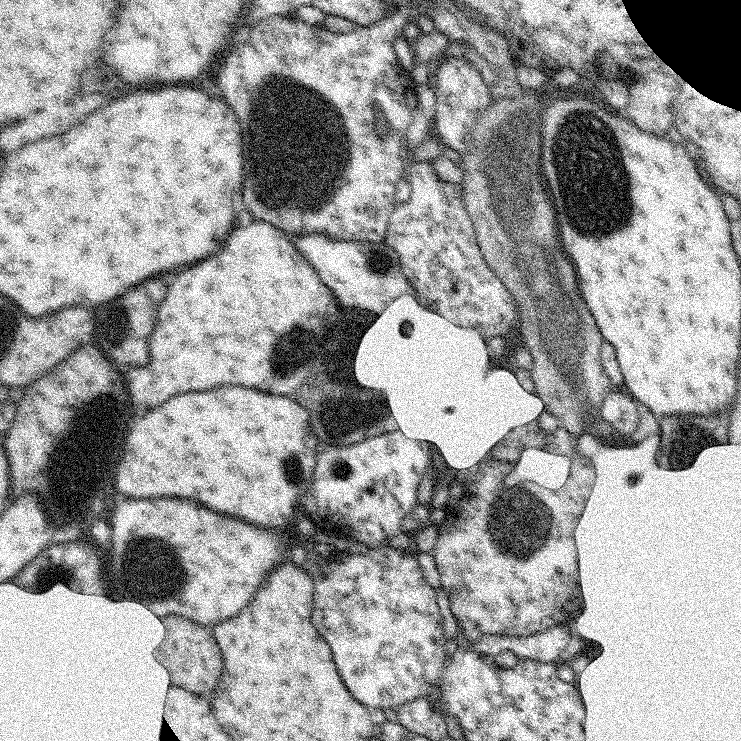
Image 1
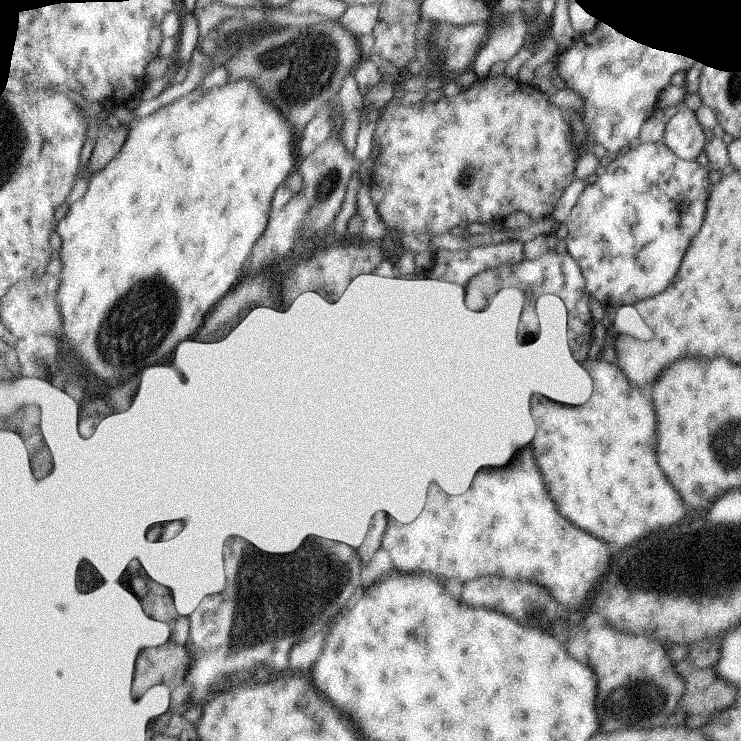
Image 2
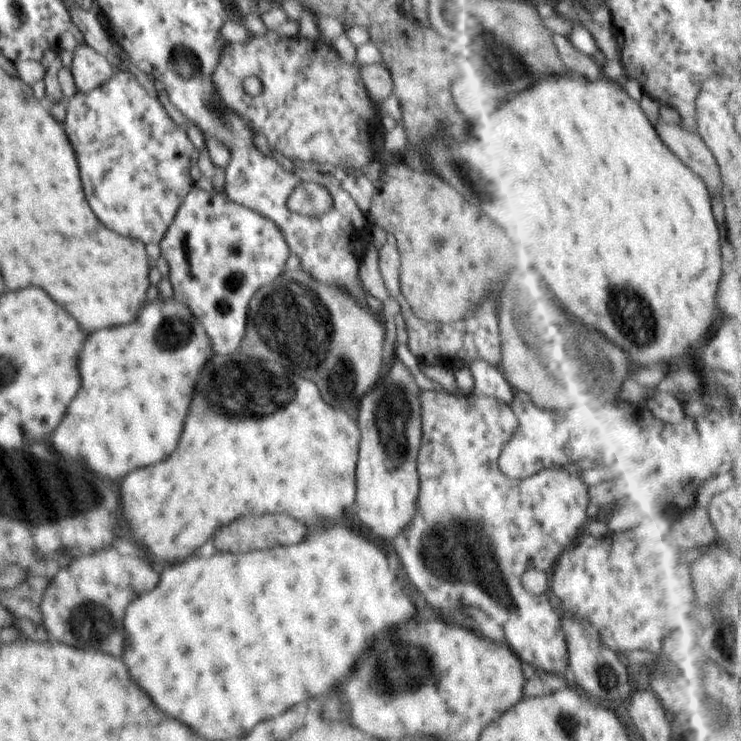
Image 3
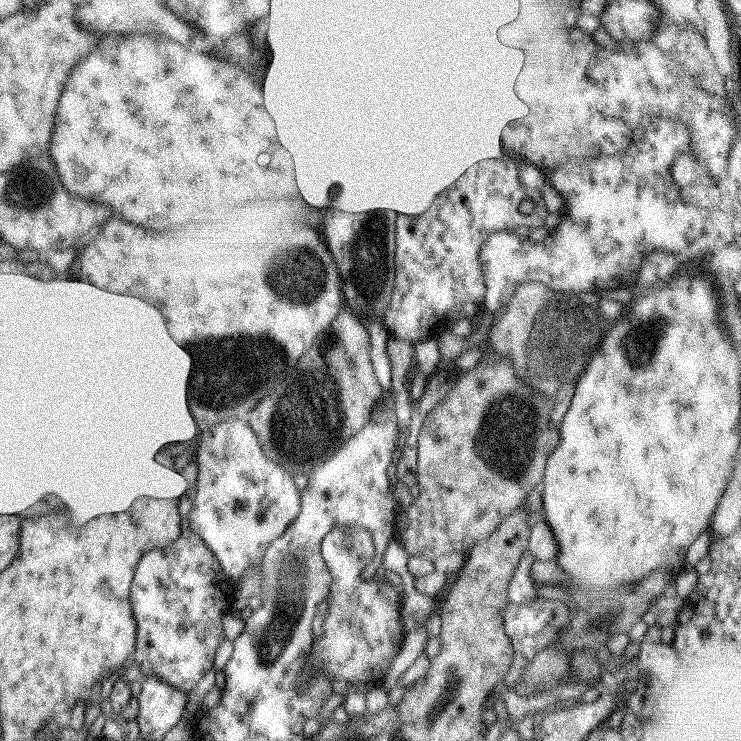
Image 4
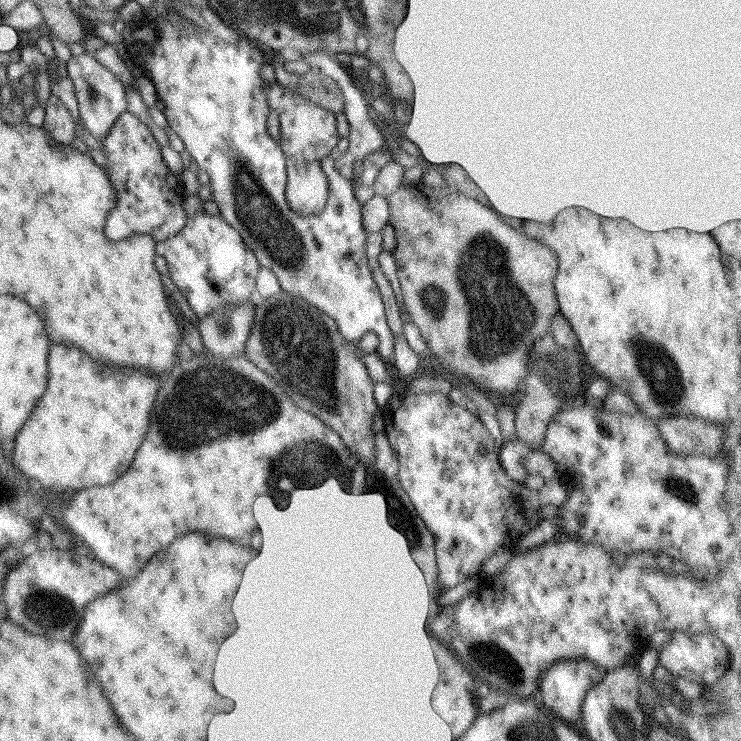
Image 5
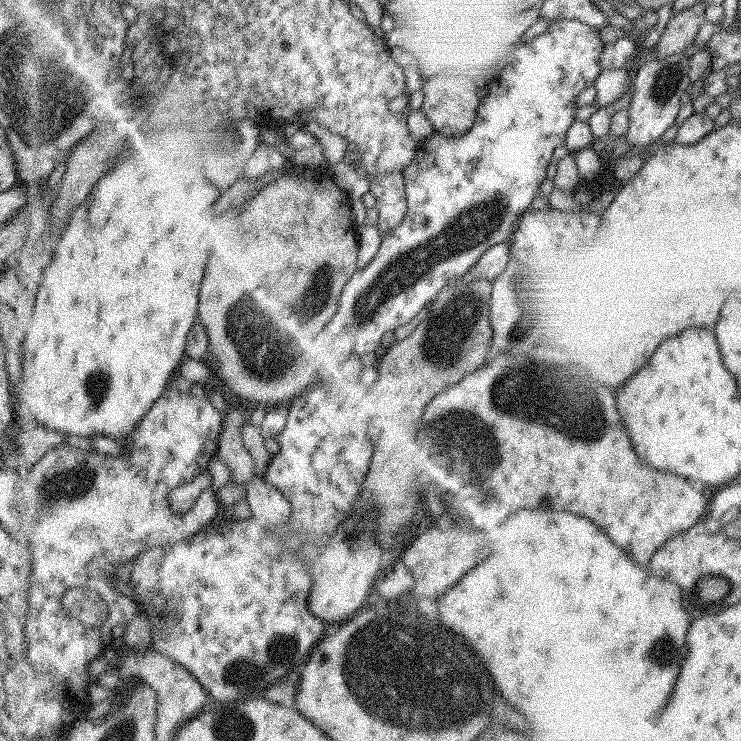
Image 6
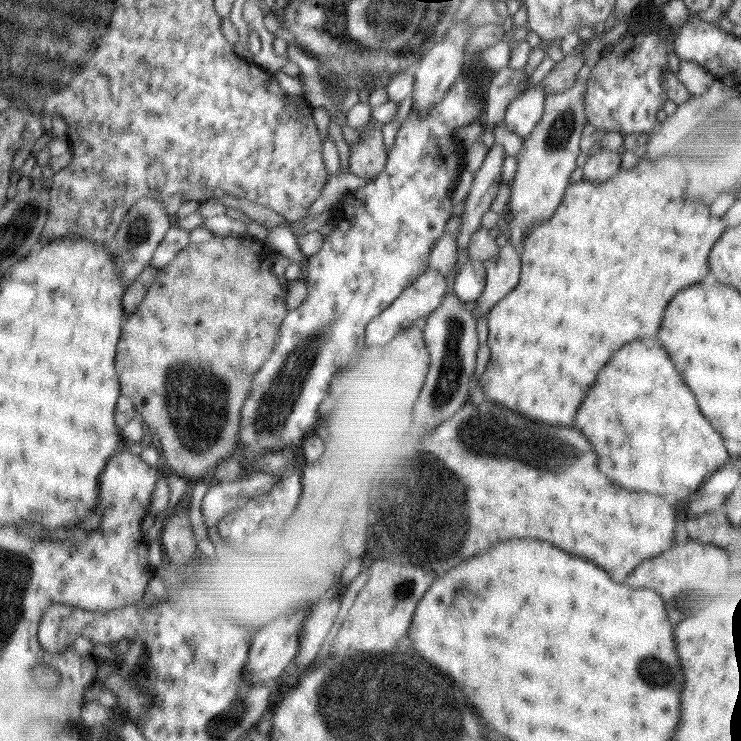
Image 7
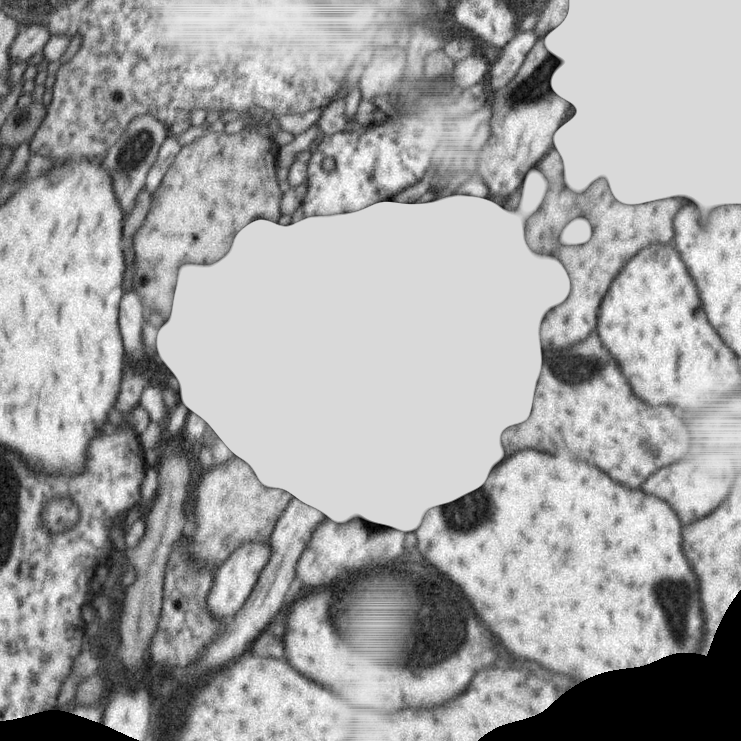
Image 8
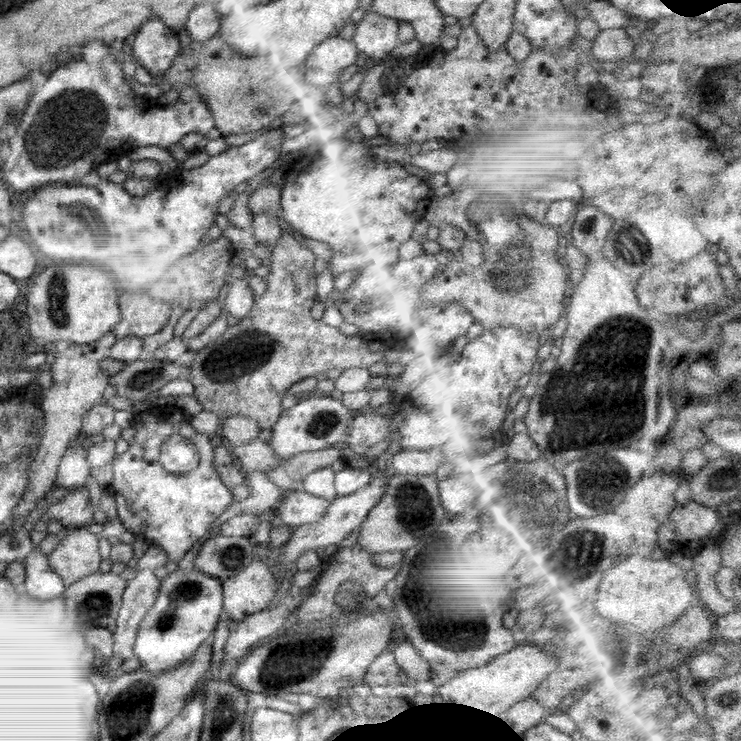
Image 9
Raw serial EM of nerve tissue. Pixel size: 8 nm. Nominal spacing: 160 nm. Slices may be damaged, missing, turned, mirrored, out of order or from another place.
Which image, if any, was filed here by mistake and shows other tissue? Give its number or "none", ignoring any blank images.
9

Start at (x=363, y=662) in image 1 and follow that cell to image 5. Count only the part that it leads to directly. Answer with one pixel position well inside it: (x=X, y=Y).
(x=147, y=199)

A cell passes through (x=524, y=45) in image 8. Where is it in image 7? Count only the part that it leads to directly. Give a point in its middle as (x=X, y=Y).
(x=529, y=109)

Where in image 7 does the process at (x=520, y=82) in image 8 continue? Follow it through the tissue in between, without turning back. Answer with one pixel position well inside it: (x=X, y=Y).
(x=538, y=192)

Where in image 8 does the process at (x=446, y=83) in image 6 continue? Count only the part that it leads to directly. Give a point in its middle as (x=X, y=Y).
(x=386, y=69)

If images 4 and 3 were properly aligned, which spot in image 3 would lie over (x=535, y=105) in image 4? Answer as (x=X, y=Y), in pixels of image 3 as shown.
(x=583, y=591)

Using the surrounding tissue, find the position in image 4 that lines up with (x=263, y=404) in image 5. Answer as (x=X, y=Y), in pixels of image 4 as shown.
(x=259, y=359)

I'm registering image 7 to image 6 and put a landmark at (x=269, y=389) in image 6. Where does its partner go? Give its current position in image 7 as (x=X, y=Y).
(x=197, y=441)

